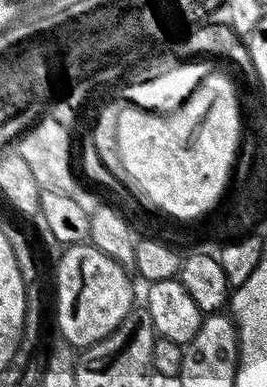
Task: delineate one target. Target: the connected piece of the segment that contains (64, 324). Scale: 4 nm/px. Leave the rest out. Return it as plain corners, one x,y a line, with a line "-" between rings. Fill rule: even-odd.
69,244
63,251
56,269
59,336
75,349
83,349
106,338
123,322
135,304
134,287
129,272
95,245

